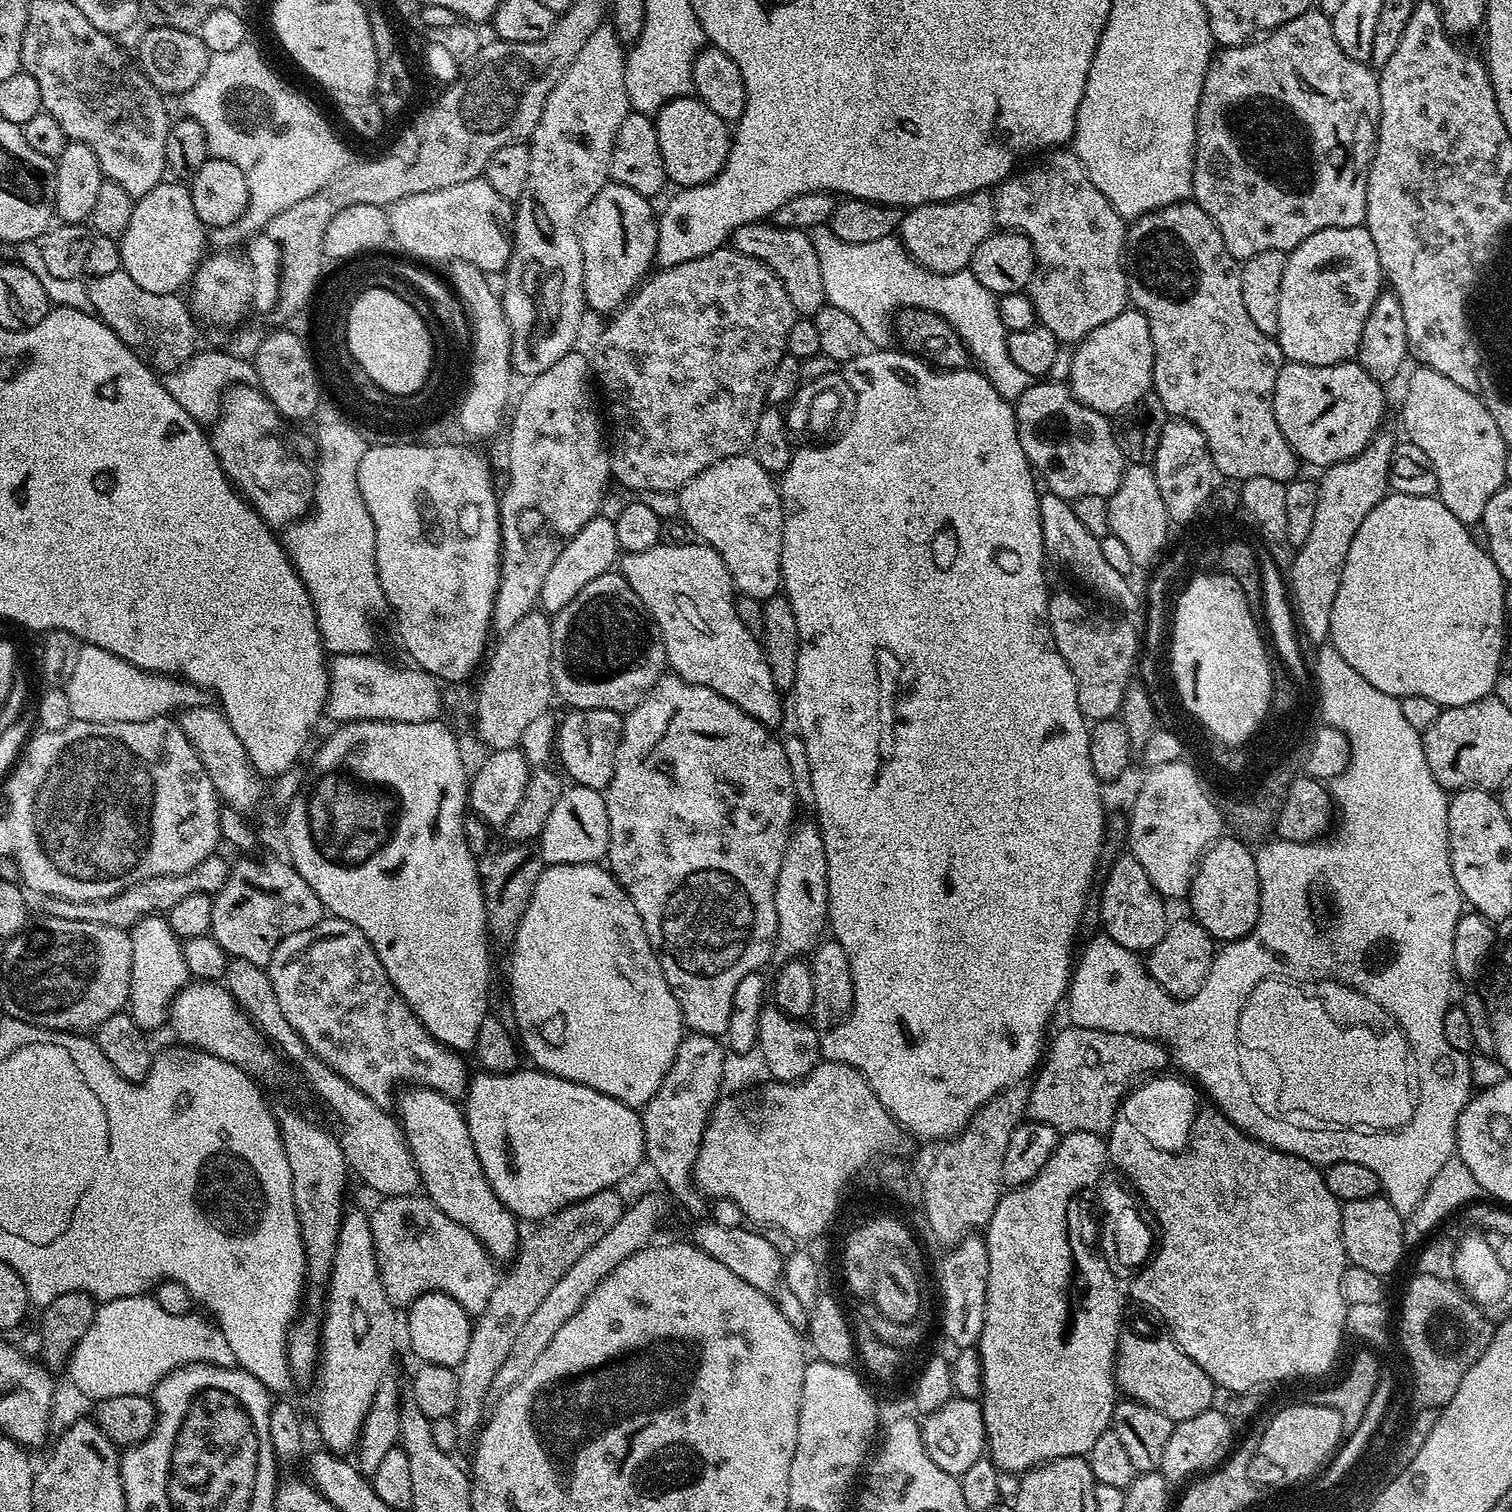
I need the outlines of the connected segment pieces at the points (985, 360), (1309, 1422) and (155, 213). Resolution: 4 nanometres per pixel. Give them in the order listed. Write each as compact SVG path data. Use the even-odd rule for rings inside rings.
M828 226L813 228L810 235L814 242L814 254L818 254L818 266L822 270L822 290L825 301L838 306L838 310L846 310L846 314L850 314L850 318L854 318L854 322L862 326L864 339L869 345L873 344L876 347L873 349L887 349L884 347L894 340L893 314L905 308L921 308L938 314L951 328L956 329L956 333L968 349L969 357L981 364L977 365L982 369L984 377L994 386L994 390L998 390L998 394L1002 394L1004 400L1009 402L1019 400L1020 395L1034 383L1033 377L1028 376L1026 370L1018 370L1014 358L1010 358L1009 331L1002 326L997 297L993 296L990 290L986 290L986 286L978 282L978 278L974 278L971 270L941 274L941 272L932 272L928 268L923 268L914 257L908 254L895 235L878 238L878 242L873 244L848 244L842 238L835 236L831 227Z
M1316 1402L1316 1404L1292 1404L1289 1408L1282 1409L1265 1426L1264 1433L1260 1436L1258 1452L1267 1463L1269 1461L1273 1465L1271 1471L1279 1475L1283 1480L1296 1479L1296 1476L1302 1476L1308 1472L1316 1476L1336 1455L1345 1436L1346 1433L1342 1426L1342 1414L1338 1414L1338 1410L1334 1410L1322 1402Z
M165 182L154 186L150 194L139 197L134 203L134 214L130 214L130 226L126 226L126 234L118 241L120 245L120 266L122 271L130 274L142 290L150 290L150 294L176 294L180 287L187 285L195 276L197 268L205 259L204 232L206 226L198 218L194 210L192 193L183 183Z

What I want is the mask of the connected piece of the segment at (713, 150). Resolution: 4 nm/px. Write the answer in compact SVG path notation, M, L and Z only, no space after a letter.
M695 95L679 96L666 102L655 113L654 123L658 150L662 150L662 162L671 183L676 183L680 188L693 188L710 182L720 173L728 160L730 128Z

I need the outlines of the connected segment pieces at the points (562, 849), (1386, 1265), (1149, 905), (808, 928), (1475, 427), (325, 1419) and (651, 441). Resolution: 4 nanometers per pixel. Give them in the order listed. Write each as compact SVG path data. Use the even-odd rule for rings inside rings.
M579 786L573 787L571 792L572 800L561 798L554 802L554 810L550 810L550 818L546 820L547 863L595 864L603 861L608 855L608 820L603 795L595 788Z
M1381 1194L1374 1198L1361 1198L1359 1202L1343 1202L1340 1206L1342 1222L1342 1242L1349 1264L1363 1266L1370 1274L1388 1278L1404 1260L1405 1217L1394 1210L1391 1199Z
M1130 854L1118 857L1100 888L1099 923L1104 924L1103 935L1118 942L1118 946L1126 946L1126 950L1131 952L1151 952L1154 946L1158 946L1158 942L1162 942L1162 934L1170 923L1170 915L1164 909L1164 904L1165 897L1152 885L1146 870L1142 870L1139 862Z
M797 819L792 826L792 834L788 839L788 849L782 858L782 867L775 886L775 912L778 914L776 942L773 957L780 962L797 959L814 948L821 937L821 930L826 926L828 913L829 884L826 874L826 846L822 842L820 826L815 819Z
M1423 366L1413 367L1412 377L1408 380L1408 393L1404 396L1404 432L1414 446L1426 450L1430 462L1434 462L1434 474L1438 474L1438 499L1444 503L1446 510L1454 514L1466 525L1479 524L1484 519L1486 502L1494 498L1500 488L1505 487L1506 454L1509 445L1504 443L1498 425L1490 410L1477 393L1462 390L1462 386L1450 382L1438 370Z
M349 1207L342 1218L342 1226L338 1230L336 1253L332 1259L332 1270L326 1281L328 1301L325 1312L322 1312L322 1347L318 1365L318 1381L320 1380L320 1413L316 1416L316 1424L320 1427L320 1440L325 1449L337 1454L348 1454L356 1447L360 1439L362 1422L366 1414L370 1414L370 1406L374 1403L374 1394L378 1394L378 1386L382 1386L382 1378L389 1375L392 1355L396 1352L396 1312L397 1309L386 1298L386 1290L382 1286L382 1278L376 1262L372 1221L367 1211Z
M725 246L725 247L722 247L722 248L716 248L716 249L715 249L715 250L714 250L714 251L713 251L713 252L711 252L711 253L710 253L710 254L706 254L706 255L705 255L705 256L703 256L703 257L702 257L702 258L694 258L694 259L693 259L693 260L691 260L691 261L690 261L690 262L682 262L682 263L681 263L681 264L675 264L675 265L674 265L674 266L670 266L670 267L669 267L669 268L665 268L665 267L661 267L661 268L660 268L660 269L659 269L659 270L656 270L656 271L653 271L653 272L652 272L652 273L651 273L651 275L649 275L649 276L648 276L648 277L647 277L647 279L645 279L645 280L644 280L644 281L643 281L643 283L641 283L641 285L640 285L640 287L639 287L639 288L637 288L637 289L636 289L636 291L635 291L635 292L633 292L633 293L632 293L632 295L631 295L631 296L629 296L629 297L628 297L628 299L627 299L627 301L626 301L626 303L625 303L625 304L624 304L624 305L623 305L623 307L621 307L621 308L620 308L620 309L619 309L619 311L617 311L617 312L616 312L616 313L615 313L615 315L613 315L613 316L612 316L612 317L611 317L611 319L612 319L612 318L613 318L613 320L612 320L612 321L610 321L610 322L609 322L609 324L608 324L608 325L606 325L606 326L605 326L605 328L604 328L604 329L602 329L602 330L601 330L601 332L600 332L600 337L598 337L598 338L597 338L597 340L596 340L596 349L594 349L594 350L593 350L593 352L590 352L590 368L591 368L591 371L592 371L592 372L593 372L593 373L594 373L594 380L595 380L595 383L596 383L596 384L597 384L597 385L598 385L598 388L599 388L599 384L598 384L598 383L600 383L600 388L601 388L601 390L602 390L602 391L604 391L604 400L605 400L605 402L606 402L606 403L608 403L608 412L607 412L607 408L606 408L606 416L607 416L607 419L608 419L608 416L609 416L609 418L610 418L610 419L612 419L612 428L611 428L611 424L610 424L610 476L611 476L611 479L612 479L612 480L613 480L613 481L615 481L615 483L616 483L616 480L617 480L617 482L618 482L618 483L620 483L620 484L621 484L621 486L622 486L622 487L624 487L624 488L629 488L629 490L630 490L630 491L632 491L632 492L636 492L636 493L632 493L632 494L643 494L643 493L646 493L646 492L675 492L675 493L679 493L679 491L680 491L680 489L681 489L681 488L683 488L683 486L684 486L684 484L685 484L685 483L686 483L686 482L690 482L690 478L694 478L694 477L695 477L695 476L697 476L697 475L698 475L698 474L702 474L702 470L706 470L706 466L714 466L714 462L718 462L718 461L719 461L719 460L721 460L721 459L722 459L722 458L730 458L730 457L731 457L731 456L743 456L743 455L745 455L745 453L747 453L747 452L748 452L748 451L749 451L749 449L751 449L751 446L752 446L752 439L753 439L753 438L754 438L754 430L758 430L758 418L759 418L759 417L760 417L760 415L762 415L762 414L763 414L763 413L764 413L764 410L765 410L765 407L766 407L766 401L767 401L767 398L768 398L768 387L769 387L769 386L770 386L770 374L774 374L774 366L778 366L778 362L779 362L779 361L780 361L780 359L782 359L782 358L783 358L783 357L784 357L784 355L785 355L785 354L786 354L786 353L787 353L787 335L788 335L788 333L789 333L789 331L790 331L790 328L791 328L791 324L792 324L792 321L793 321L793 320L795 320L795 319L797 319L797 315L796 315L796 309L795 309L795 308L793 308L793 307L792 307L792 303L791 303L791 302L790 302L790 298L789 298L789 297L788 297L788 295L787 295L787 294L786 294L786 290L785 290L785 289L784 289L784 284L783 284L783 282L781 282L781 280L779 280L779 278L778 278L778 277L777 277L777 276L776 276L776 275L774 275L774 273L772 273L772 272L771 272L771 271L770 271L770 270L769 270L769 269L768 269L768 268L767 268L767 267L766 267L766 265L765 265L765 264L763 264L763 263L762 263L762 261L761 261L761 260L755 260L755 259L754 259L754 258L750 258L750 257L749 257L749 256L747 256L747 255L746 255L746 254L742 254L742 253L741 253L741 252L735 252L735 251L734 251L734 249L733 249L733 248L732 248L732 247L730 247L730 246Z

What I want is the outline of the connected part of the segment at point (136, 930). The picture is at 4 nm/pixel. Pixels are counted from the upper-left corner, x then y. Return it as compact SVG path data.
M163 915L148 916L140 920L130 930L132 941L132 969L130 970L130 990L126 1011L145 1030L165 1027L168 1009L172 999L189 983L190 973L184 957L184 949L179 936L176 936Z

